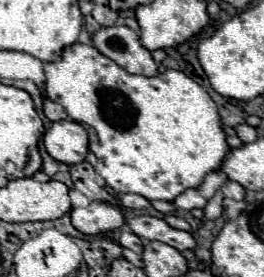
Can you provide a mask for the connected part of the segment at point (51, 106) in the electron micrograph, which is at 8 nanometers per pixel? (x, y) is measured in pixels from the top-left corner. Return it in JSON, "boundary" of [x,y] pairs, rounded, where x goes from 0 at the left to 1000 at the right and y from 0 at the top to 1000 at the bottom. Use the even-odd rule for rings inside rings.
{"boundary":[[[170,365],[163,372],[163,408],[186,437],[231,437],[231,430],[254,430],[254,408],[246,394],[223,379],[223,372],[201,372],[201,365]]]}

